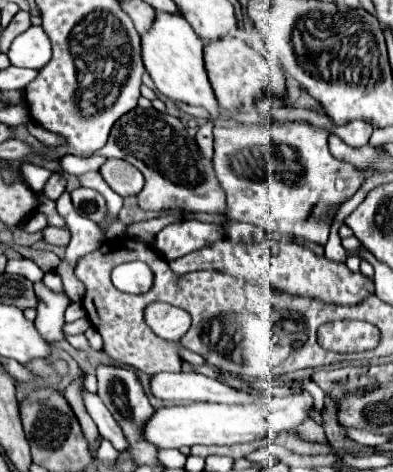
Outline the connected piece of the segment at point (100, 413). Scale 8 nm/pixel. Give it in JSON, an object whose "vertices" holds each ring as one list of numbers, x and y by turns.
{"vertices":[[87,390,83,392,83,398,85,398,87,412,95,420,101,436,105,440,109,440,113,444,113,448,117,448,117,452,125,452,125,434,121,432,121,426,113,420,111,412,105,408,101,398,97,394,89,394]]}

